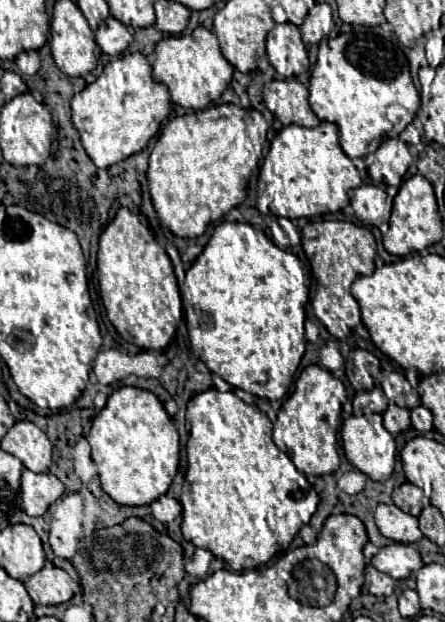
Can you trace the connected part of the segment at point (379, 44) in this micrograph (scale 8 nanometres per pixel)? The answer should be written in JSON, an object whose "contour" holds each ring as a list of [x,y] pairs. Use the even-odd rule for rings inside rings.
{"contour":[[[371,31],[337,35],[318,45],[317,63],[309,79],[309,105],[319,119],[339,127],[347,157],[367,157],[385,139],[397,137],[415,117],[420,98],[403,51]]]}

